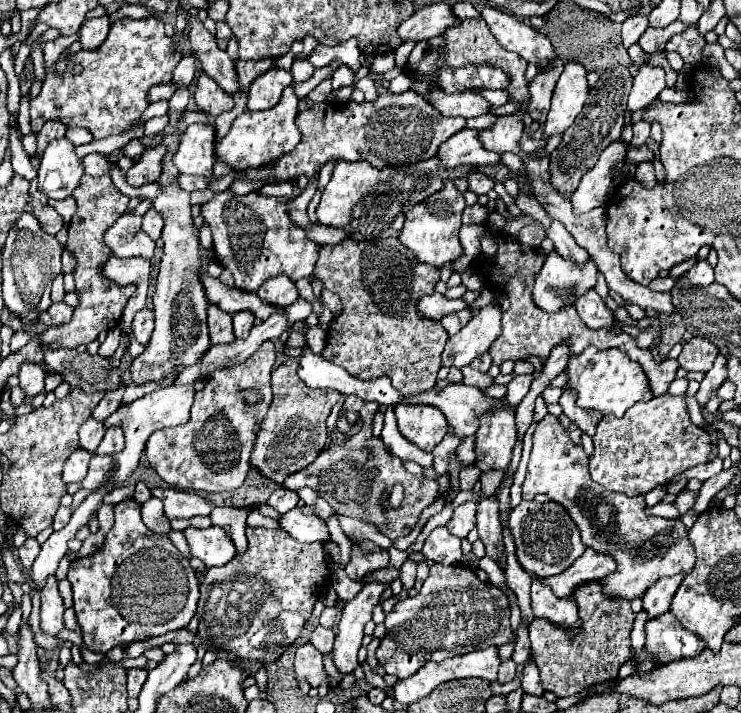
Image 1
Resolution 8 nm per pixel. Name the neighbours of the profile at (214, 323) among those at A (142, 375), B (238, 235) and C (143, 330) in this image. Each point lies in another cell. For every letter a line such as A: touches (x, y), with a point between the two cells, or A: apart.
A: touches (207, 324)
B: apart
C: apart

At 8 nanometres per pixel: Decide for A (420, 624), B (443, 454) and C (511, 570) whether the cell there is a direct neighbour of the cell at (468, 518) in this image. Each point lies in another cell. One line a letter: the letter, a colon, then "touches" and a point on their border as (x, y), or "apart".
A: apart
B: apart
C: apart

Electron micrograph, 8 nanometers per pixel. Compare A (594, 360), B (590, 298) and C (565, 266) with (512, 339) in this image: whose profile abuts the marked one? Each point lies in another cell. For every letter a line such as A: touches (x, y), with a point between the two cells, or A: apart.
A: touches (627, 354)
B: touches (586, 324)
C: touches (533, 289)

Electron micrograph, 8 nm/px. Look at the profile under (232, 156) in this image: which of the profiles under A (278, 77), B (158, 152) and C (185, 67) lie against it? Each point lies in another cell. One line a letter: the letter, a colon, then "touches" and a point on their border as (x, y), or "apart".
A: touches (272, 106)
B: apart
C: apart

